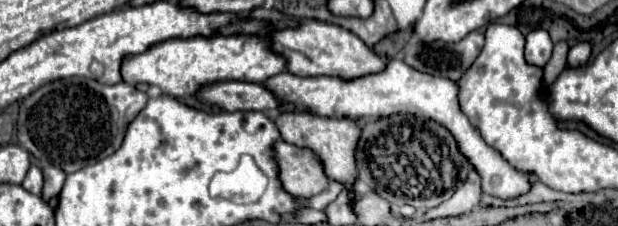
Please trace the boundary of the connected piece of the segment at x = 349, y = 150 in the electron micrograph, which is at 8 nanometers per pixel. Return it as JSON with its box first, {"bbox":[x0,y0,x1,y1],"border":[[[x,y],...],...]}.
{"bbox":[274,111,360,189],"border":[[[282,111],[274,123],[280,129],[280,135],[284,141],[298,145],[298,147],[310,147],[322,159],[326,167],[326,175],[352,189],[352,183],[356,179],[354,149],[356,149],[356,139],[360,137],[360,127],[354,121],[326,119],[326,117],[312,115],[308,111]]]}

